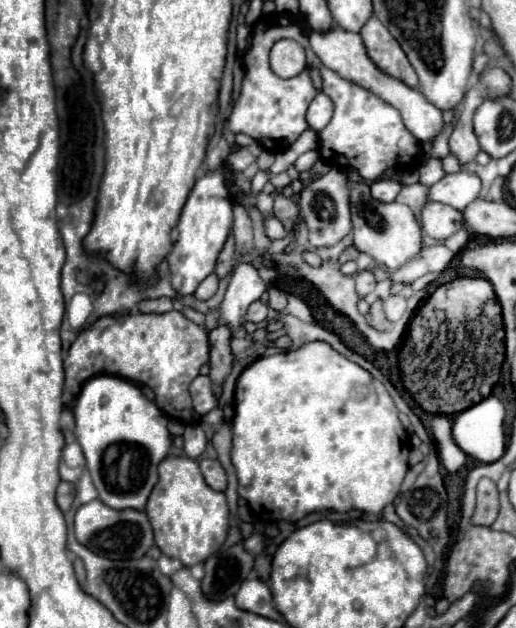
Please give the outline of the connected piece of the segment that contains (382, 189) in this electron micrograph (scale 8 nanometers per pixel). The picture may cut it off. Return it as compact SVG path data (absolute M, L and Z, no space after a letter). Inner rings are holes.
M381 178L381 180L375 180L371 184L371 194L375 200L381 200L381 202L393 202L395 196L399 194L401 190L401 184L397 180L391 180L391 178Z

